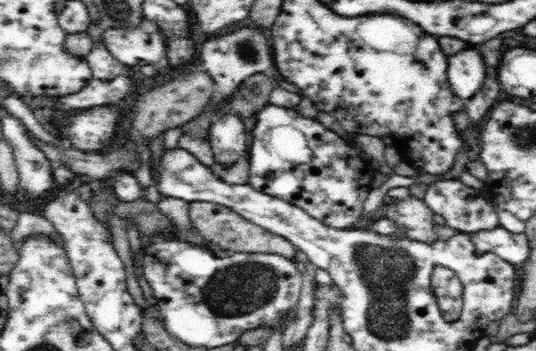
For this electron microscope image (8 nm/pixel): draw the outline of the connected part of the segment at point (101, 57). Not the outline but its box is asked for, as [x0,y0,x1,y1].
[84,21,128,80]

